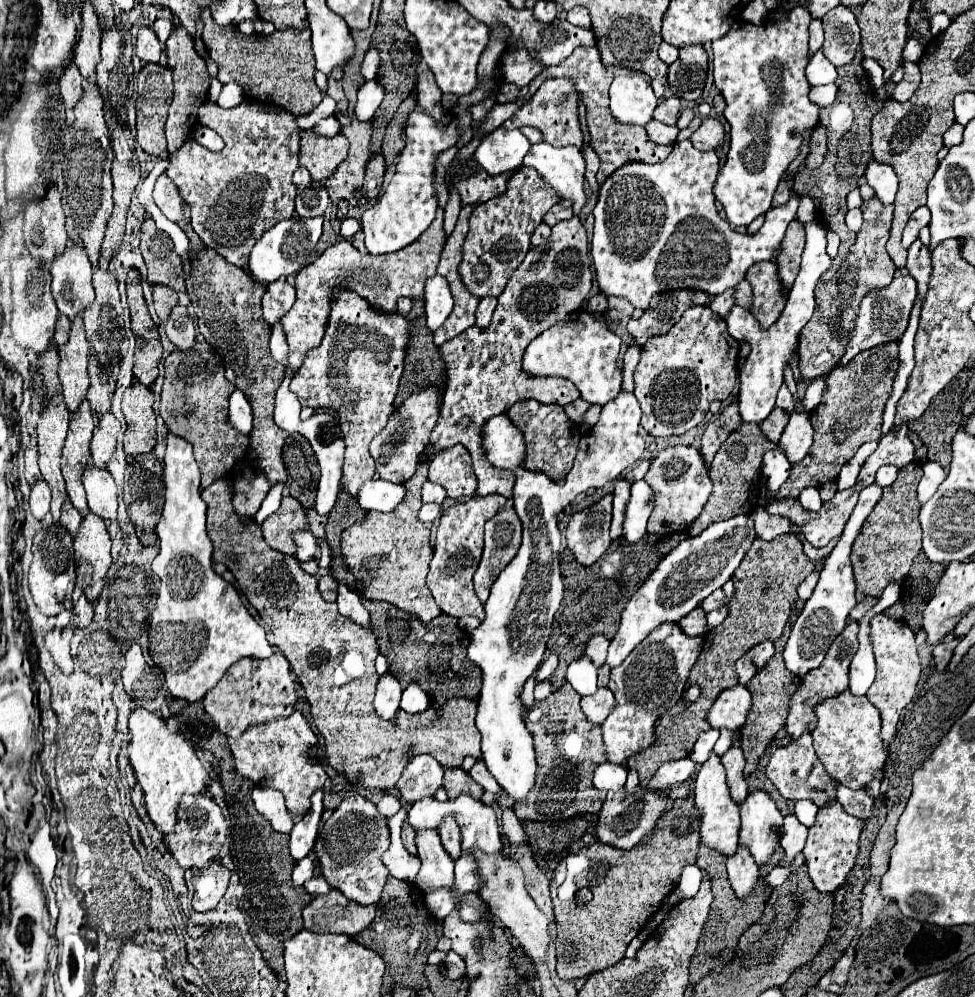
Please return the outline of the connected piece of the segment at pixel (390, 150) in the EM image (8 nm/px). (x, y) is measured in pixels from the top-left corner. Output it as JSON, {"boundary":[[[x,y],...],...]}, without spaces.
{"boundary":[[[412,93],[396,111],[394,119],[388,123],[386,127],[386,135],[384,135],[384,143],[382,143],[382,155],[386,159],[386,165],[390,165],[398,155],[400,151],[404,149],[404,143],[406,143],[406,137],[404,137],[404,127],[406,127],[406,117],[408,113],[414,109],[416,105],[416,95]]]}

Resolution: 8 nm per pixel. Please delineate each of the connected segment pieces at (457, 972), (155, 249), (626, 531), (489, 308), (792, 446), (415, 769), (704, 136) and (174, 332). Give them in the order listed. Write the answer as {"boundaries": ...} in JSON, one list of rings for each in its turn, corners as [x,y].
{"boundaries":[[[[454,951],[448,953],[448,957],[446,957],[444,963],[446,963],[446,971],[448,971],[448,977],[450,979],[456,981],[456,979],[460,979],[464,975],[464,969],[466,969],[464,967],[464,959],[460,955],[456,955]]],[[[146,219],[140,227],[140,251],[148,267],[150,285],[168,285],[174,291],[184,291],[182,261],[174,253],[170,237],[156,229],[152,219]]],[[[644,480],[633,482],[630,491],[631,498],[624,513],[622,535],[628,541],[640,541],[646,535],[646,521],[650,509],[654,507],[653,493]]],[[[482,297],[478,311],[476,311],[476,327],[478,329],[486,329],[490,325],[492,313],[496,309],[496,299],[494,297]]],[[[806,411],[792,413],[778,445],[786,451],[790,463],[798,463],[802,457],[806,457],[808,449],[812,447],[812,425]]],[[[414,755],[396,787],[406,805],[412,805],[420,797],[432,797],[442,787],[442,767],[430,755]]],[[[704,119],[702,125],[690,137],[692,145],[700,151],[710,151],[722,145],[724,141],[724,127],[718,119]]],[[[176,305],[172,311],[170,311],[170,317],[166,321],[166,327],[164,327],[168,339],[182,351],[190,349],[194,345],[194,337],[196,337],[196,327],[194,327],[194,319],[192,315],[186,311],[186,307],[182,305]]]]}

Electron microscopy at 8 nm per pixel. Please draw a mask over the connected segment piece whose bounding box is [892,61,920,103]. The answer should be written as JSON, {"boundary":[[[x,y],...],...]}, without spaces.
{"boundary":[[[906,61],[906,75],[904,75],[904,79],[896,85],[896,89],[894,89],[894,93],[892,93],[892,99],[896,99],[896,101],[908,101],[912,95],[914,95],[914,91],[918,89],[918,85],[920,85],[920,71],[918,71],[918,65],[916,63],[910,63],[910,61]]]}

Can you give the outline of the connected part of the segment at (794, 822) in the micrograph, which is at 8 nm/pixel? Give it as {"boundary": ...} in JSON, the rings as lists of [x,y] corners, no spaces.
{"boundary":[[[794,815],[784,817],[784,831],[782,831],[782,839],[780,839],[780,845],[784,849],[784,857],[778,861],[780,867],[792,865],[794,857],[804,849],[806,837],[808,837],[808,829]]]}

